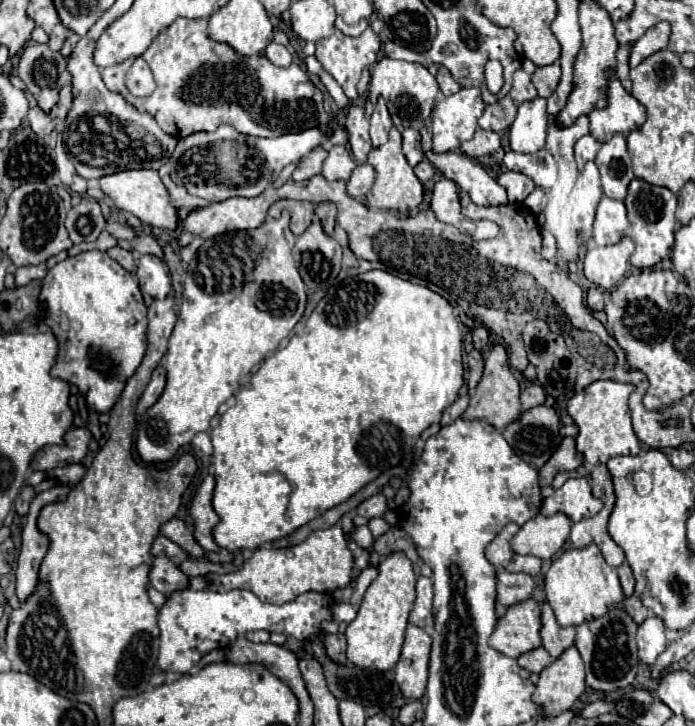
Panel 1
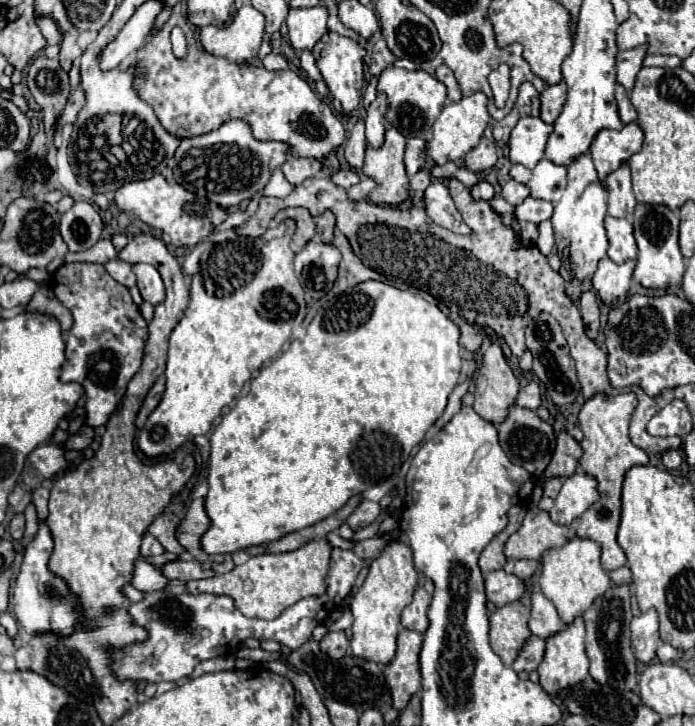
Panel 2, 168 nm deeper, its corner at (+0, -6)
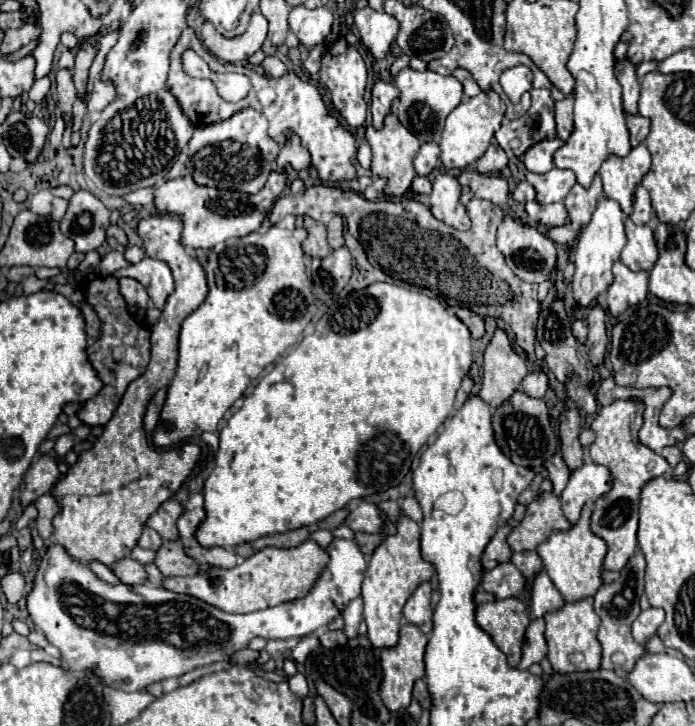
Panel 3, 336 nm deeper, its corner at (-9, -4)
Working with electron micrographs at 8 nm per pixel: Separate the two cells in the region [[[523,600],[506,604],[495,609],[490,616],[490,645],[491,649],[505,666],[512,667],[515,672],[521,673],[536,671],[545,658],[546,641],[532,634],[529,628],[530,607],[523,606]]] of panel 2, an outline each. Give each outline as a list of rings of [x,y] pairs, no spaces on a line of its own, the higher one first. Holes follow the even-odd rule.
[[[523,600],[495,609],[490,616],[491,649],[505,666],[512,667],[525,642],[531,638],[529,628],[530,607]]]
[[[531,636],[523,649],[521,649],[519,656],[513,662],[512,668],[515,672],[521,673],[536,671],[543,658],[545,658],[546,641],[538,636]]]

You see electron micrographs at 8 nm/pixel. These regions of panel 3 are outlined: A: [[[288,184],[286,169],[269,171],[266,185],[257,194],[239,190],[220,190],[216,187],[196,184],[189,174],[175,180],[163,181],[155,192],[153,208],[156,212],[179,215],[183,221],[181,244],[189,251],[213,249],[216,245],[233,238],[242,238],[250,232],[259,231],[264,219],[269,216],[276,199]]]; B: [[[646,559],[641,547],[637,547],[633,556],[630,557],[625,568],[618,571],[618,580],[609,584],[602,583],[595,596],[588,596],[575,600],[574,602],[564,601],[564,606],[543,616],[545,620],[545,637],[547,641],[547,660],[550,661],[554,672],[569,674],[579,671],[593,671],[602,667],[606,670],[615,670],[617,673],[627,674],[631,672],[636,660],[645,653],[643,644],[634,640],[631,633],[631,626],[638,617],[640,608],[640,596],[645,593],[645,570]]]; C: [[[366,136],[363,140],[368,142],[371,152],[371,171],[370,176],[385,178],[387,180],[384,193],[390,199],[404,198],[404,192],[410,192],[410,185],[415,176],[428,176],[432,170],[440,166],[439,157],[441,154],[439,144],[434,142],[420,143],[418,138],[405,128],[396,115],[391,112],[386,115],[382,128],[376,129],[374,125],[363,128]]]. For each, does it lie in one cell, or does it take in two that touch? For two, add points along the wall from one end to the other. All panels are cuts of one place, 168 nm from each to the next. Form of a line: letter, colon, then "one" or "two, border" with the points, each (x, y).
A: one
B: two, border (594, 597), (593, 608), (599, 618), (596, 637), (600, 645), (601, 666)
C: two, border (421, 143), (412, 162), (413, 170), (416, 174)

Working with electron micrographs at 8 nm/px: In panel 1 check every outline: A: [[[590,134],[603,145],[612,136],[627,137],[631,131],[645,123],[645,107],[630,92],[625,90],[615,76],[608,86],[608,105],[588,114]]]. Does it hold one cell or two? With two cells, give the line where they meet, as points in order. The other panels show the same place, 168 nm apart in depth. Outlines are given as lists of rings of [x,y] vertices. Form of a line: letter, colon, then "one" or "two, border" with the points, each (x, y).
A: one

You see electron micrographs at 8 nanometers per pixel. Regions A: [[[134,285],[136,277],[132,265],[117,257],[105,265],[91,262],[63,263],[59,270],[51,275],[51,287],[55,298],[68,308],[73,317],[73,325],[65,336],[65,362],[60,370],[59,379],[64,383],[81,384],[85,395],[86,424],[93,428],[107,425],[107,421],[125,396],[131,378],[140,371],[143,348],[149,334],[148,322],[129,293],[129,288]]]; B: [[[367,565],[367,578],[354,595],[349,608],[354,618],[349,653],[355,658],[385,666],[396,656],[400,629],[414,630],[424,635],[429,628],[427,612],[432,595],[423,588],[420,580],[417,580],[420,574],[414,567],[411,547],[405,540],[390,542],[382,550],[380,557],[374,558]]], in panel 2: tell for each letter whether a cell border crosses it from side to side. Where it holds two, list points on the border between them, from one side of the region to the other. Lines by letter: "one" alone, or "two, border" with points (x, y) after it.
A: two, border (104, 265), (106, 271), (113, 278), (128, 288)
B: two, border (420, 583), (413, 590), (411, 601), (400, 613), (402, 628)

